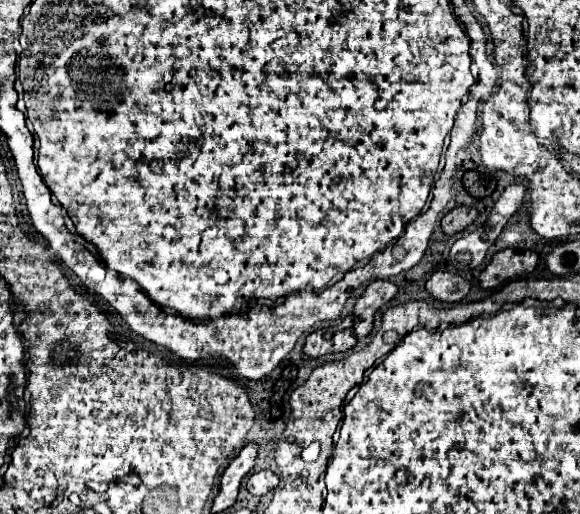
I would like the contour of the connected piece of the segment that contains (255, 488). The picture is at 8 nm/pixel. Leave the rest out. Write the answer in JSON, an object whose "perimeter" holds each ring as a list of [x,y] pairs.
{"perimeter":[[[262,470],[248,478],[248,490],[254,496],[264,496],[266,492],[270,492],[276,486],[278,486],[278,476],[272,470]]]}

